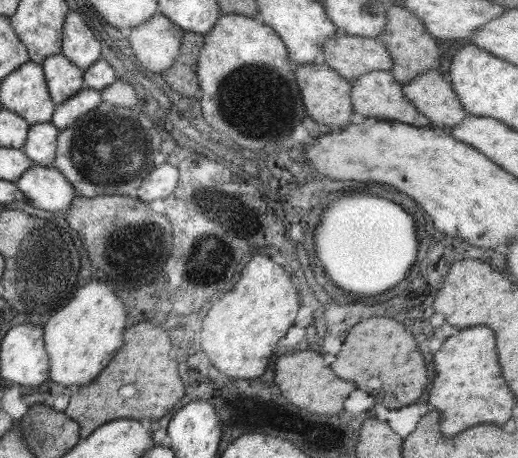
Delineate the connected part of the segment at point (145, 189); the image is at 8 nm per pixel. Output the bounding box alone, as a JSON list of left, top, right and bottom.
[135,164,177,204]

